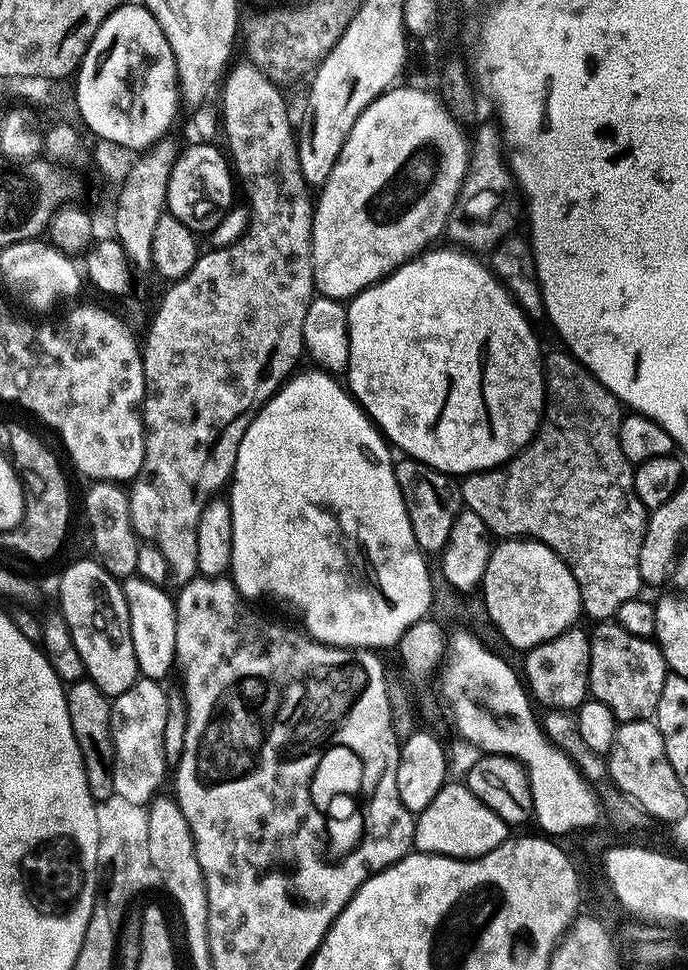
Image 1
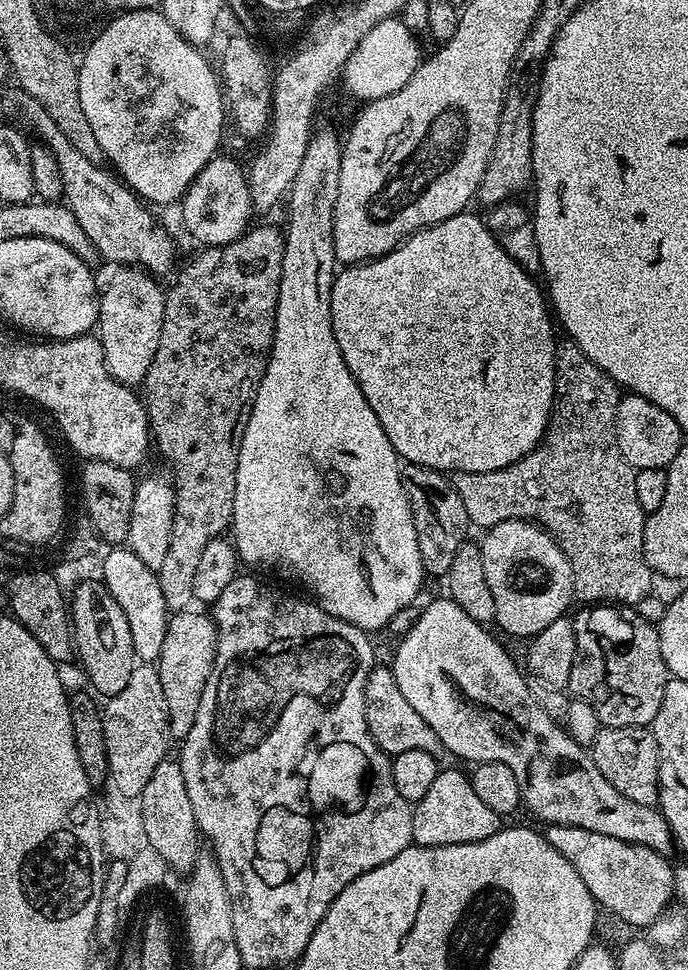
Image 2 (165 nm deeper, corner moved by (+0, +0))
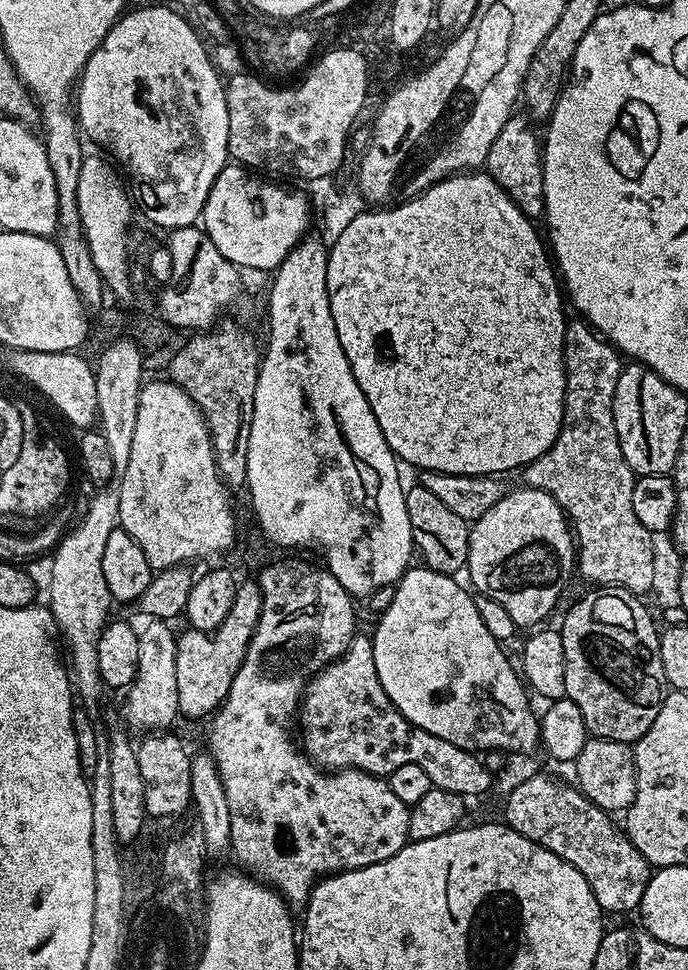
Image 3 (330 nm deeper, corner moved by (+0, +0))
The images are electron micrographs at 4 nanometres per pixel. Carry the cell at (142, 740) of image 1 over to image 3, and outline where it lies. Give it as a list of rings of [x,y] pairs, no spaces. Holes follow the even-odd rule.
[[[155,618],[138,632],[138,670],[136,677],[126,689],[128,697],[124,700],[124,720],[139,734],[152,734],[157,730],[168,730],[172,719],[177,719],[178,682],[174,679],[174,658],[176,657],[175,631],[171,632],[165,621]]]

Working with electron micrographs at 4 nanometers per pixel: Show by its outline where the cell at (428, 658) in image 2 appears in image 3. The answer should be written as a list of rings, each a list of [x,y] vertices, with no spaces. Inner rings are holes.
[[[427,566],[416,567],[409,567],[408,571],[396,581],[394,585],[396,593],[393,594],[392,601],[385,606],[384,613],[381,614],[380,621],[376,624],[376,629],[371,629],[370,632],[374,650],[374,666],[378,670],[382,690],[386,690],[392,705],[414,726],[418,726],[438,738],[446,738],[446,742],[454,742],[454,746],[462,746],[469,750],[503,750],[508,754],[518,751],[519,748],[537,747],[540,744],[540,722],[537,713],[532,713],[532,708],[528,705],[529,693],[526,691],[525,681],[510,668],[510,664],[507,662],[507,651],[502,647],[501,641],[495,640],[490,634],[490,630],[486,630],[486,626],[478,614],[478,606],[473,593],[467,587],[464,589],[449,573],[435,572],[434,569]]]

